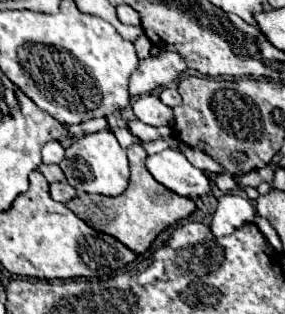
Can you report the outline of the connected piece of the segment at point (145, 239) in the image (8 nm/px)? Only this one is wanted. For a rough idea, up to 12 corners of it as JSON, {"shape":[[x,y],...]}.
{"shape":[[129,146],[121,196],[67,202],[91,228],[141,254],[195,202],[153,180],[147,154]]}

